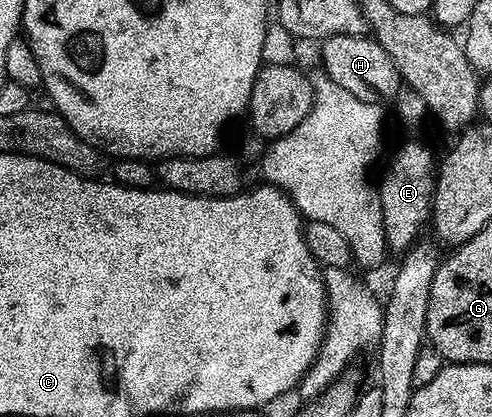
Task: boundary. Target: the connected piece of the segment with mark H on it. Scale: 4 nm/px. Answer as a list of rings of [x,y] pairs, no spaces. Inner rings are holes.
[[[339,34],[324,37],[322,44],[325,45],[321,48],[320,67],[331,78],[331,82],[335,82],[335,86],[343,86],[347,94],[355,94],[357,100],[368,104],[381,104],[385,100],[396,101],[402,91],[403,81],[387,50],[379,46],[376,38]]]

